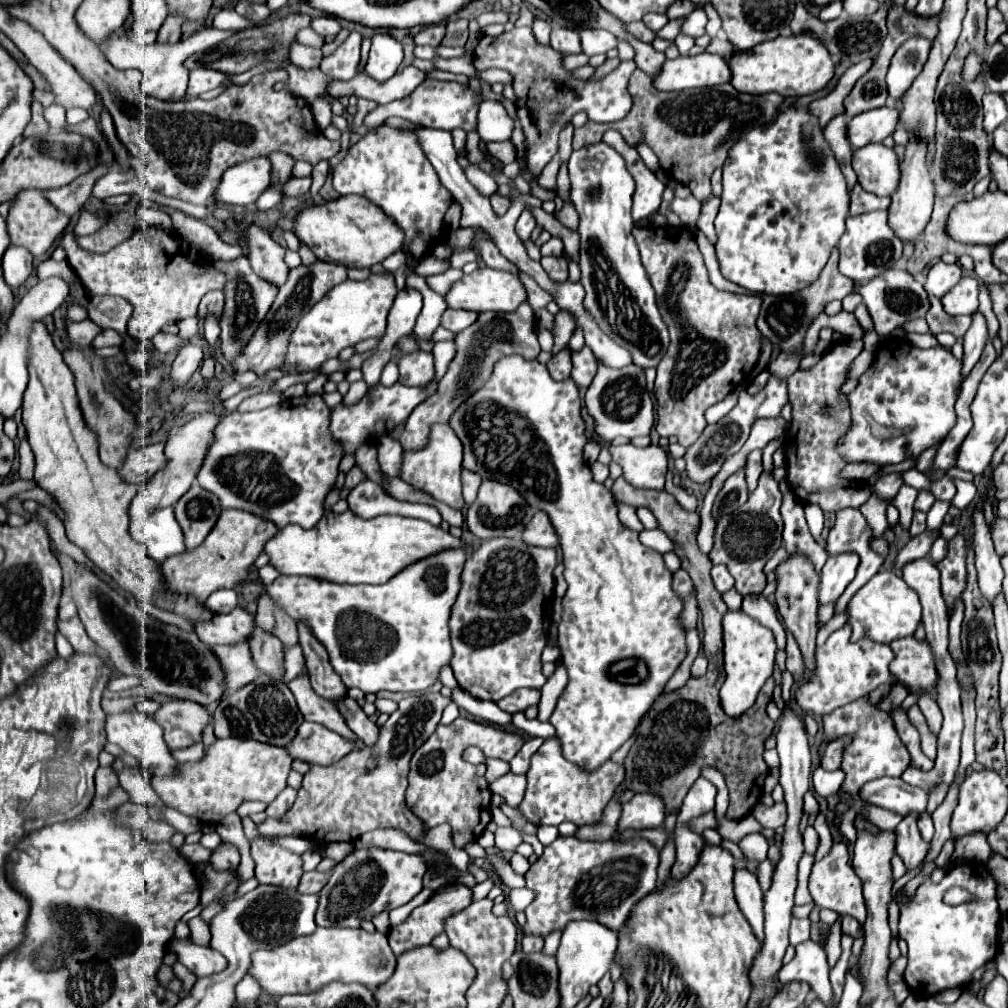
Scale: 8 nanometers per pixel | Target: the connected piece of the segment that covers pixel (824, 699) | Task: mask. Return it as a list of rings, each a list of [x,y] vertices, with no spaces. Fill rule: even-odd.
[[[846,623],[838,631],[830,633],[826,643],[816,649],[816,677],[808,679],[806,683],[800,683],[796,691],[796,703],[802,709],[812,711],[816,715],[824,715],[834,711],[836,707],[842,707],[868,695],[882,683],[892,683],[890,661],[894,661],[894,653],[890,645],[874,643],[866,637],[856,643],[850,643],[850,635],[852,627]]]

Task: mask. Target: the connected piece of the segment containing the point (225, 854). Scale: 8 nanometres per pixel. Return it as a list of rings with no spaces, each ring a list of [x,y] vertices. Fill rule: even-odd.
[[[221,842],[209,861],[214,869],[228,869],[240,863],[240,853],[236,846],[228,842]]]

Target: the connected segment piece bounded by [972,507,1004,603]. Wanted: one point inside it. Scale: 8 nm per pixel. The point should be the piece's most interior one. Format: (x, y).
(990, 574)

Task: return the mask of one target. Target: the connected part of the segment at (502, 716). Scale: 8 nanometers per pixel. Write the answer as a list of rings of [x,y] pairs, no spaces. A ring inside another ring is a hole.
[[[454,687],[452,689],[452,697],[450,699],[458,707],[462,707],[470,715],[474,715],[476,719],[490,721],[490,723],[500,725],[500,727],[508,727],[512,723],[512,715],[510,713],[504,713],[496,703],[492,703],[492,701],[480,701],[480,699],[472,697],[468,691],[464,691],[460,687]]]

